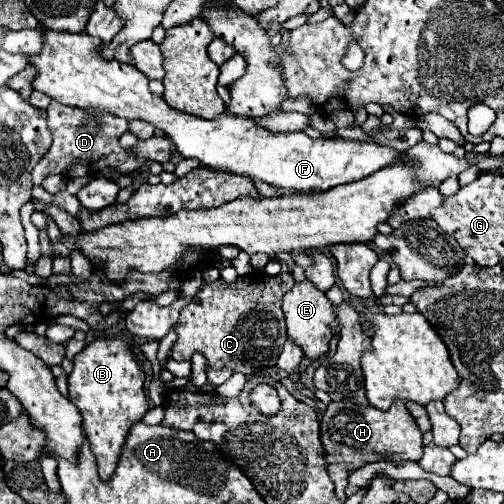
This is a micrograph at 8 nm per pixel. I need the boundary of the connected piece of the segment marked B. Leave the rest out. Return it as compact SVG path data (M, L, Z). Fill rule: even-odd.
M93 339L93 343L89 343L73 361L73 371L67 377L69 399L77 405L83 417L83 431L97 457L103 481L109 481L113 475L131 425L141 421L149 409L143 393L143 381L145 373L123 339Z

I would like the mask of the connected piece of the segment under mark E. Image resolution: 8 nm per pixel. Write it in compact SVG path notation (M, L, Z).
M309 281L297 283L283 297L283 313L285 313L285 323L287 323L287 335L289 335L291 341L295 341L303 349L305 357L317 359L317 357L327 355L329 341L331 341L331 331L327 327L327 321L335 319L335 315L333 315L333 309L331 309L331 301L325 297L325 293L321 293Z

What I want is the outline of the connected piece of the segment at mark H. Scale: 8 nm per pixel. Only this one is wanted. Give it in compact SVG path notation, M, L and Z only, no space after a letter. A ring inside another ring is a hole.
M331 401L321 419L321 441L329 461L329 477L341 502L347 499L344 490L351 471L375 461L395 461L395 465L401 465L405 461L419 461L423 455L421 431L403 401L395 401L387 411L361 407L351 401ZM393 455L399 459L393 459Z

